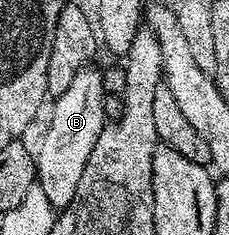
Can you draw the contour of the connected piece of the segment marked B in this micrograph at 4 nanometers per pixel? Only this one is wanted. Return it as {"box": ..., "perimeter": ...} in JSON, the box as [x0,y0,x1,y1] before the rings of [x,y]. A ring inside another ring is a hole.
{"box":[34,67,105,211],"perimeter":[[[95,67],[78,71],[70,87],[55,98],[49,129],[44,133],[40,149],[34,153],[36,180],[42,191],[46,191],[46,199],[50,199],[53,209],[63,211],[74,199],[86,159],[90,159],[90,151],[94,151],[94,143],[98,143],[98,135],[102,135],[105,124],[103,75]]]}

